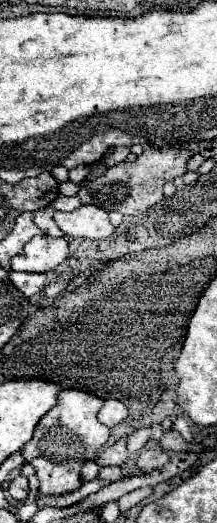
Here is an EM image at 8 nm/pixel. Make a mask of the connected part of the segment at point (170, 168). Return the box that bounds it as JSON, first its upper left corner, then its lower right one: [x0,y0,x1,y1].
[78,148,192,216]

